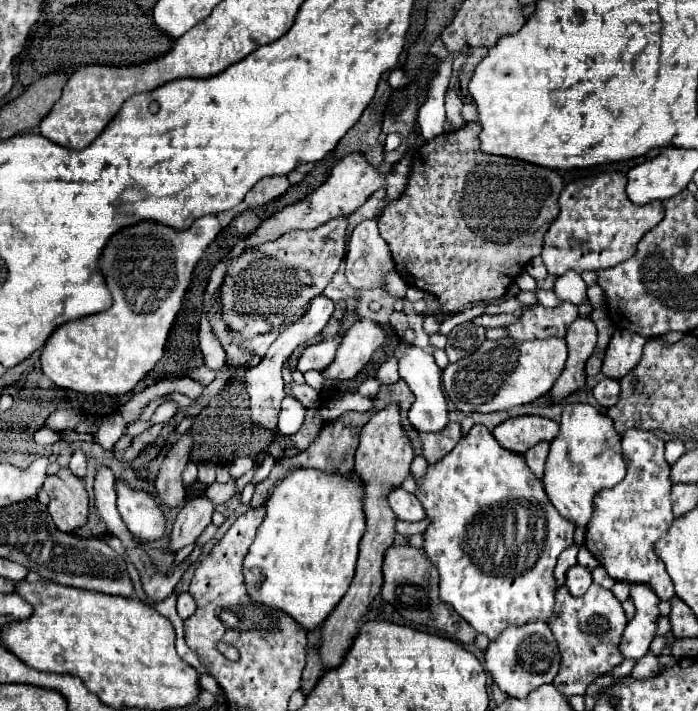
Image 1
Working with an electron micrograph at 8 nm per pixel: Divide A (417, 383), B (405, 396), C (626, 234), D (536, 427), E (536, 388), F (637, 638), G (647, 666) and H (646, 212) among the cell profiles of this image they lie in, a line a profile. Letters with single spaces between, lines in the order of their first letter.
A
B
C H
D
E
F
G

